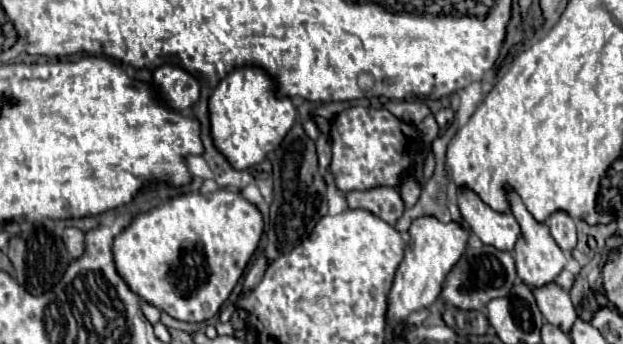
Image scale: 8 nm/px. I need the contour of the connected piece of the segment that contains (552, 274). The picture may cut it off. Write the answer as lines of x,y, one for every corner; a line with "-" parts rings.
510,192
508,198
510,198
510,210
512,210
512,214
516,216
518,224
522,226
522,236
518,238
516,248
514,248
514,260
516,260
518,278
520,278
524,284
528,284
530,288
548,286
548,284
552,284
552,282
558,278
558,274
564,270
566,258
564,258
562,250
558,250
556,242
550,238
550,230
546,230
546,224
534,222
532,214
526,210
526,206
522,204
522,200
520,200
514,192

